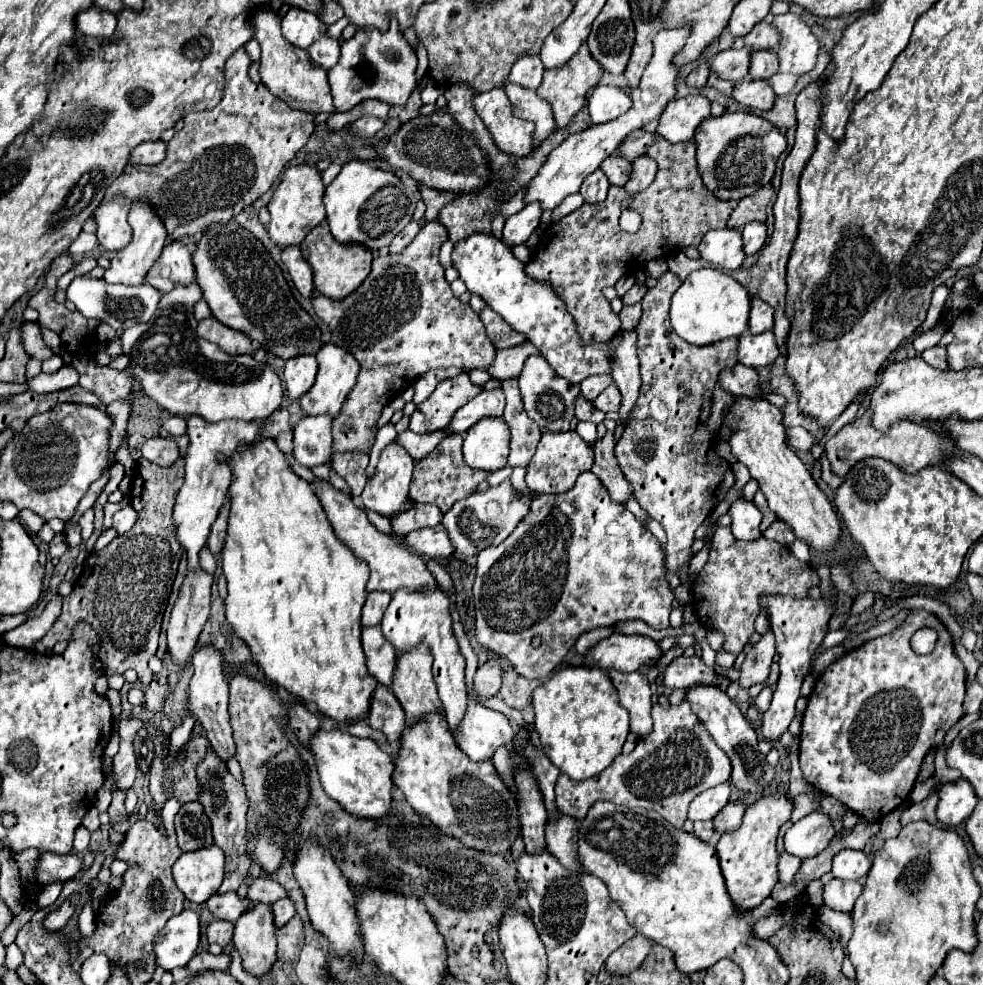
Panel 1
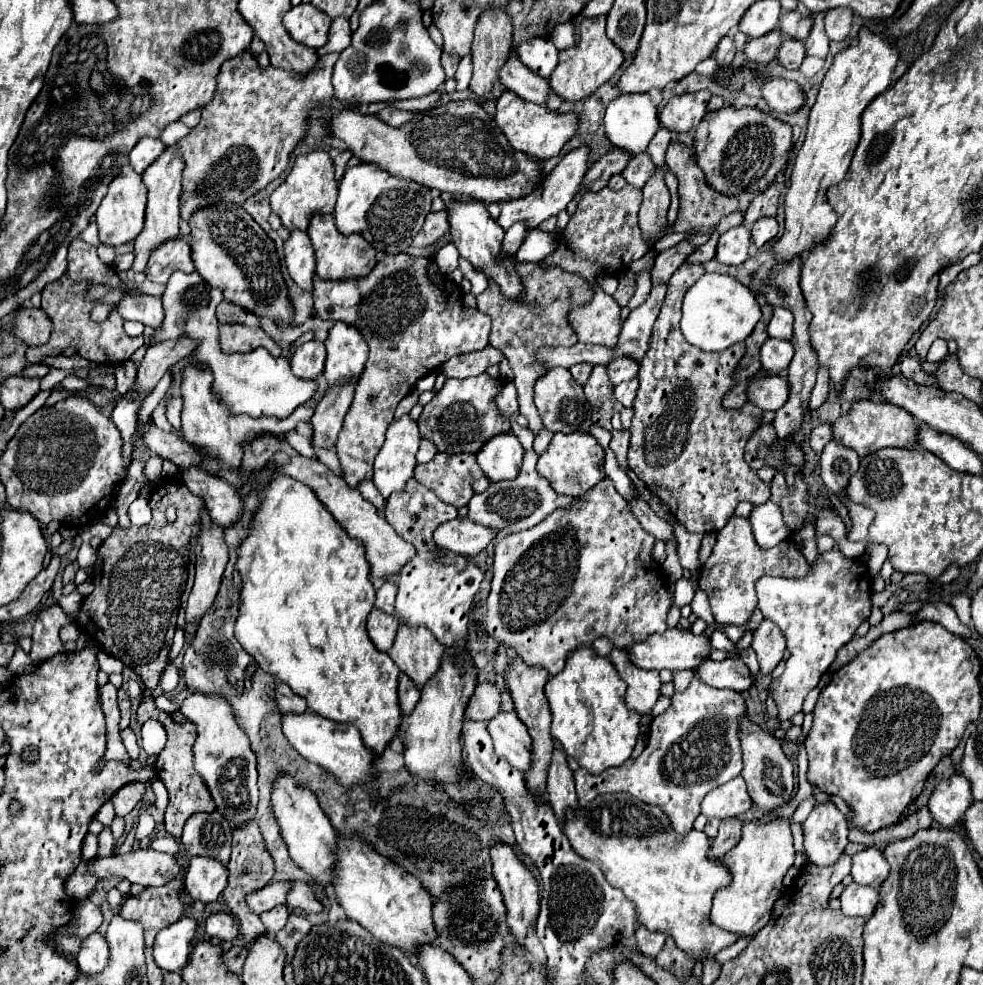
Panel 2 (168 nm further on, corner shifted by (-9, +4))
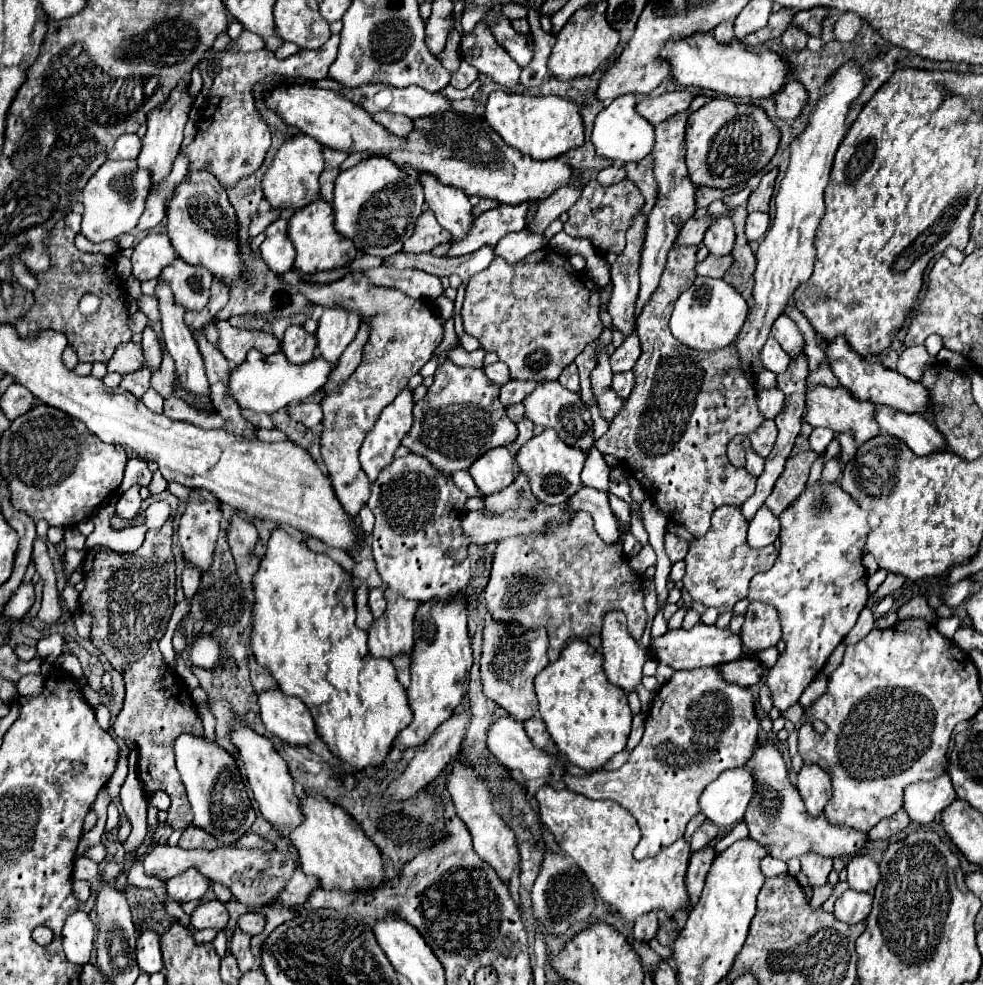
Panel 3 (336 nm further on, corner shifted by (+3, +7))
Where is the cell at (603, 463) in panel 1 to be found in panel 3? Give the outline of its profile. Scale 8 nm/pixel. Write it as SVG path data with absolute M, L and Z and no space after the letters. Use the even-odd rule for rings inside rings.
M667 532L667 536L665 536L665 550L667 550L671 562L679 562L679 560L685 558L685 554L689 550L689 542Z

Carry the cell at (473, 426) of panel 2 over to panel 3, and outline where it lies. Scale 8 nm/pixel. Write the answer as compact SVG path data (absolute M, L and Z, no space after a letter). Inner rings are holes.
M449 358L437 368L435 382L427 396L413 408L415 422L401 440L405 448L425 456L437 470L453 474L469 466L491 448L511 446L517 438L517 426L505 416L499 402L499 386L493 384L481 368L457 366Z

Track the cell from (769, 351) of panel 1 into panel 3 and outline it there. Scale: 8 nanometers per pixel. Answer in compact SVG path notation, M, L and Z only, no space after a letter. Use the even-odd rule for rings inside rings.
M769 338L767 344L763 346L763 352L761 352L761 360L763 360L763 366L775 374L781 374L787 370L789 366L789 356L781 350L781 346L777 346L777 340Z

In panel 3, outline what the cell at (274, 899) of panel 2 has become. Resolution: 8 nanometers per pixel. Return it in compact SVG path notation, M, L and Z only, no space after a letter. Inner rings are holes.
M297 868L293 878L287 882L285 890L281 892L277 902L283 904L283 906L303 906L309 898L309 892L319 888L319 884L321 884L319 878L307 876L307 874L303 874L301 868Z

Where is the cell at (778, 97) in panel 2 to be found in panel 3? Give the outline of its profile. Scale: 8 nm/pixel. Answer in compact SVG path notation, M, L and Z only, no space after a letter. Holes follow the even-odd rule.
M787 82L783 90L775 96L777 116L783 120L795 120L807 104L807 90L799 82Z

